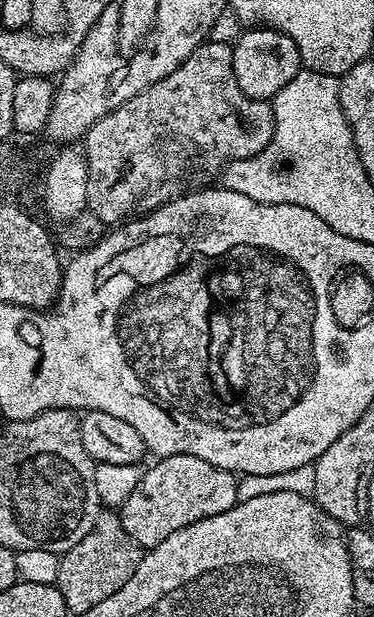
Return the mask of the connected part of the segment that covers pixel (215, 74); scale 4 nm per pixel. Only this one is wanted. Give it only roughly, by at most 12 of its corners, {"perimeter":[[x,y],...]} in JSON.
{"perimeter":[[203,42],[87,130],[103,224],[202,191],[275,132]]}

